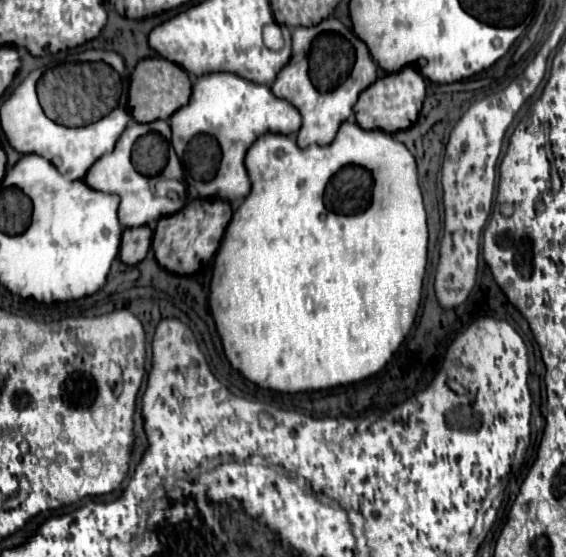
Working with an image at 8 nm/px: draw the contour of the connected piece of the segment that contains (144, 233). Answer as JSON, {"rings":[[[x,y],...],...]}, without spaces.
{"rings":[[[134,227],[134,229],[124,229],[122,233],[122,245],[120,245],[120,261],[126,265],[136,265],[142,261],[150,249],[150,239],[152,239],[152,229],[150,227]]]}

